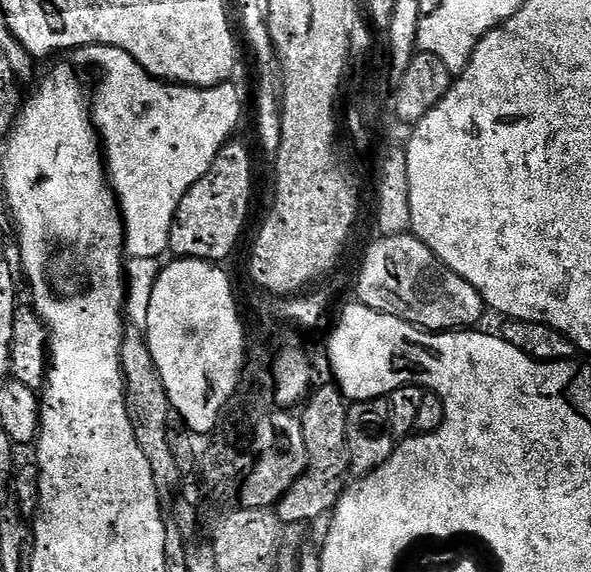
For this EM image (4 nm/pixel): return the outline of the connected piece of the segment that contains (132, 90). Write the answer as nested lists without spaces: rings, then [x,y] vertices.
[[[91,44],[77,49],[77,56],[80,63],[91,64],[102,75],[98,89],[92,92],[92,119],[104,141],[108,179],[122,209],[122,223],[126,226],[125,255],[154,260],[170,247],[172,222],[184,194],[208,174],[212,162],[237,130],[242,120],[242,96],[230,82],[214,88],[189,88],[186,84],[157,80],[142,69],[141,59],[135,53],[120,50],[113,44]]]

